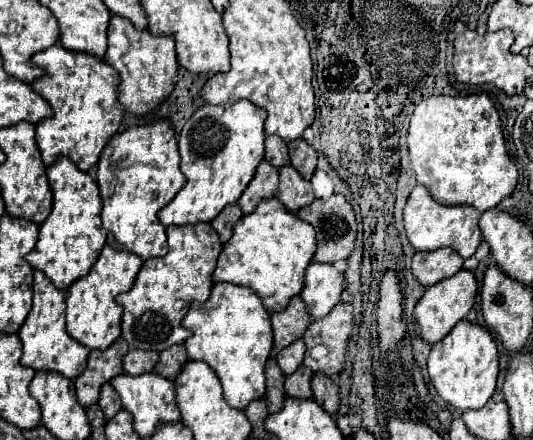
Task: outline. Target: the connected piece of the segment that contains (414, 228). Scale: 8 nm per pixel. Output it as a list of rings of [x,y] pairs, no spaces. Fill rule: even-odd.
[[[415,185],[415,189],[411,191],[407,205],[403,209],[403,219],[405,219],[407,239],[417,251],[433,251],[439,247],[451,247],[463,259],[467,259],[475,253],[475,249],[481,243],[477,209],[471,205],[441,205],[431,197],[427,187],[423,185]]]

